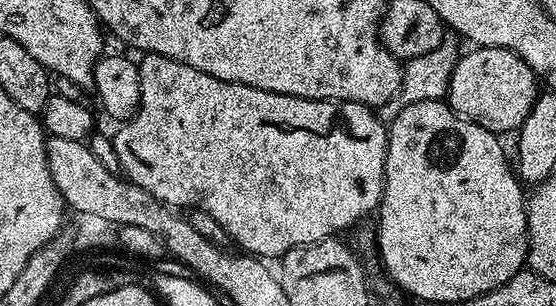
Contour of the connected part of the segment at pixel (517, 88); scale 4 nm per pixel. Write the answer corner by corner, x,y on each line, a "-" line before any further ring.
473,46
457,58
450,77
446,102
456,114
471,123
482,125
488,131
519,132
530,109
538,98
538,80
535,73
510,49

